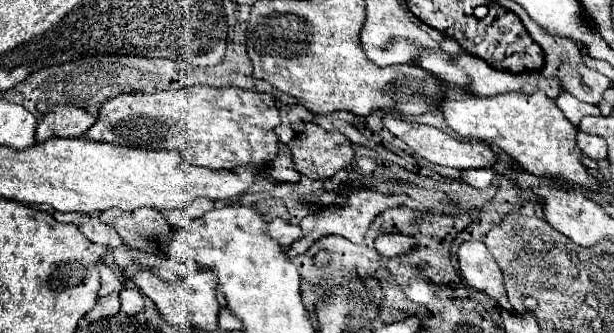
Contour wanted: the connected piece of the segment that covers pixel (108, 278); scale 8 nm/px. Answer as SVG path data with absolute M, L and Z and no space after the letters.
M99 261L99 273L101 273L101 289L99 289L99 295L107 295L107 293L113 293L115 289L123 289L121 285L121 275L115 273L113 269L107 269L101 261Z

